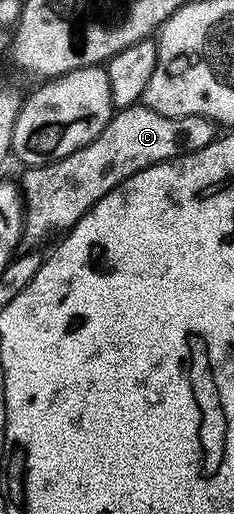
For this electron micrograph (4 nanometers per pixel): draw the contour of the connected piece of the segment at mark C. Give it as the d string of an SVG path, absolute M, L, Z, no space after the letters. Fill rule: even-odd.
M142 102L119 109L102 134L86 146L74 150L61 160L37 164L23 169L24 181L18 187L24 198L24 229L19 251L35 252L44 236L58 228L73 228L114 186L130 178L138 170L175 160L181 154L194 154L215 140L218 135L213 121L204 116L163 116Z

